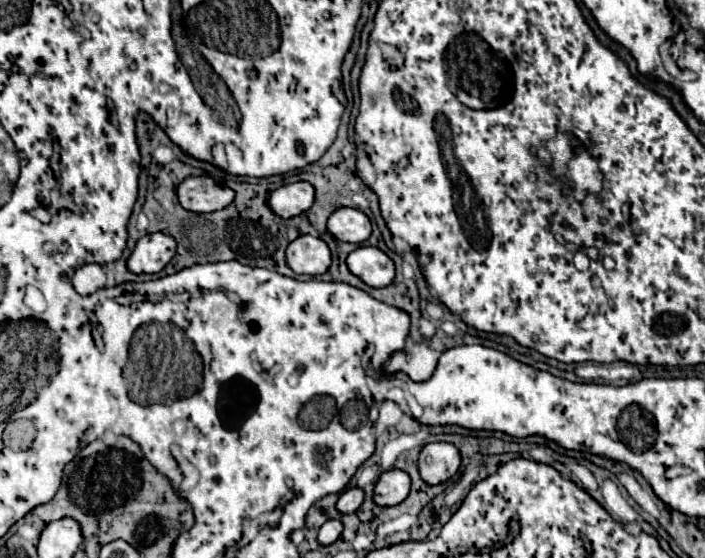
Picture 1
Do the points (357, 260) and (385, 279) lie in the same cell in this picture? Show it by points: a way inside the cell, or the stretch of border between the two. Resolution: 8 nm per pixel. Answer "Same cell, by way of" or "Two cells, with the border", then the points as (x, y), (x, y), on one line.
Same cell, by way of (372, 264)

